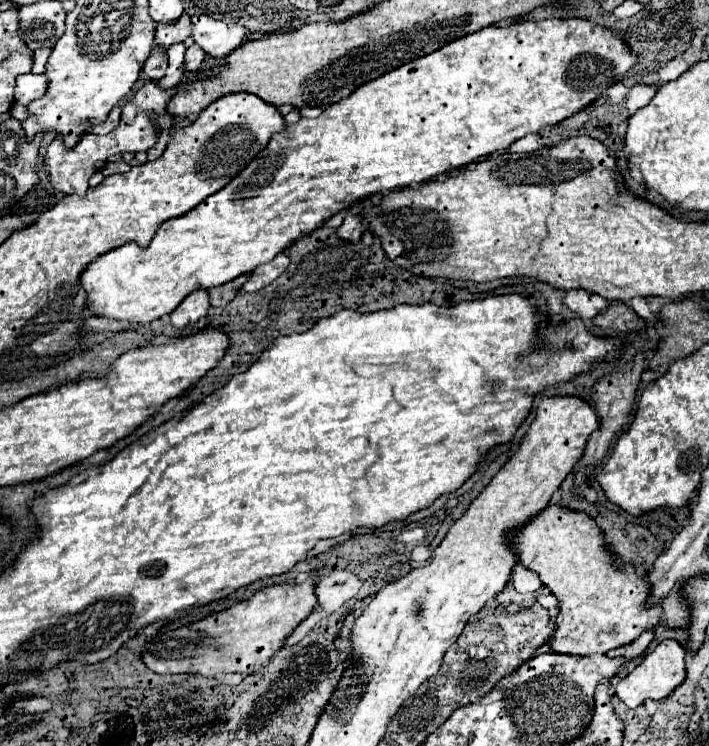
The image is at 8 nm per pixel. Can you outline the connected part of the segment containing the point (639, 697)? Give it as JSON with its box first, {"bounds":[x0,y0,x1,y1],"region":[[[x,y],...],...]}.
{"bounds":[617,640,685,708],"region":[[[663,640],[645,660],[617,684],[617,696],[627,708],[637,708],[645,700],[663,700],[685,680],[685,648],[677,640]]]}

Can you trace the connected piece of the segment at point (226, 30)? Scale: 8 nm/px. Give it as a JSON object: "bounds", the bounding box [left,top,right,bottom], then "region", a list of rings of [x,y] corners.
{"bounds":[191,16,247,58],"region":[[[191,16],[193,22],[193,40],[201,50],[213,58],[223,58],[231,50],[239,48],[247,36],[247,28],[213,20],[211,16]]]}

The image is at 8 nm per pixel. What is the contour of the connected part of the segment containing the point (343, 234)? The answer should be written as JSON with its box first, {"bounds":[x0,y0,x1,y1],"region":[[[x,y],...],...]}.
{"bounds":[337,214,363,242],"region":[[[347,214],[341,228],[337,230],[339,238],[343,240],[349,240],[349,242],[359,242],[361,240],[361,234],[363,234],[363,214]]]}

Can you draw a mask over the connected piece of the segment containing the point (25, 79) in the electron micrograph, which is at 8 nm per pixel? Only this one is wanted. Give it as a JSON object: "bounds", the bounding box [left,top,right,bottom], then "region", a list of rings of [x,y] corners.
{"bounds":[15,72,47,104],"region":[[[33,72],[21,74],[15,86],[15,102],[19,100],[19,104],[29,104],[33,98],[41,98],[45,90],[47,90],[47,78],[43,74]]]}

